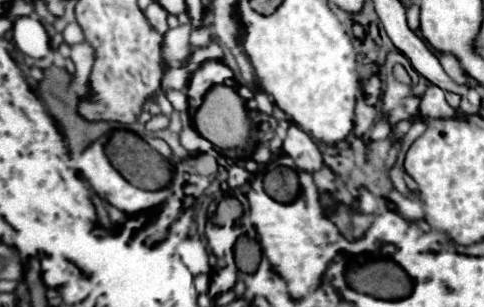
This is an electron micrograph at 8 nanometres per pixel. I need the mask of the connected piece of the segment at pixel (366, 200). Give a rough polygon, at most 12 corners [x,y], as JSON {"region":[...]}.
{"region":[[365,187],[359,189],[361,213],[373,213],[377,201]]}

